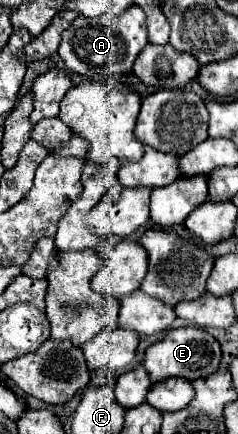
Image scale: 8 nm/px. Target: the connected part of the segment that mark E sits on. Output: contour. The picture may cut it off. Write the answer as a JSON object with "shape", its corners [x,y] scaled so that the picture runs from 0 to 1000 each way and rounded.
{"shape":[[[765,751],[765,756],[706,760],[706,770],[672,788],[622,797],[597,839],[630,866],[630,880],[647,885],[714,866],[765,866],[782,876],[849,871],[916,853],[924,825],[933,825],[924,793],[882,765],[866,765],[857,756],[824,756],[824,751]]]}

